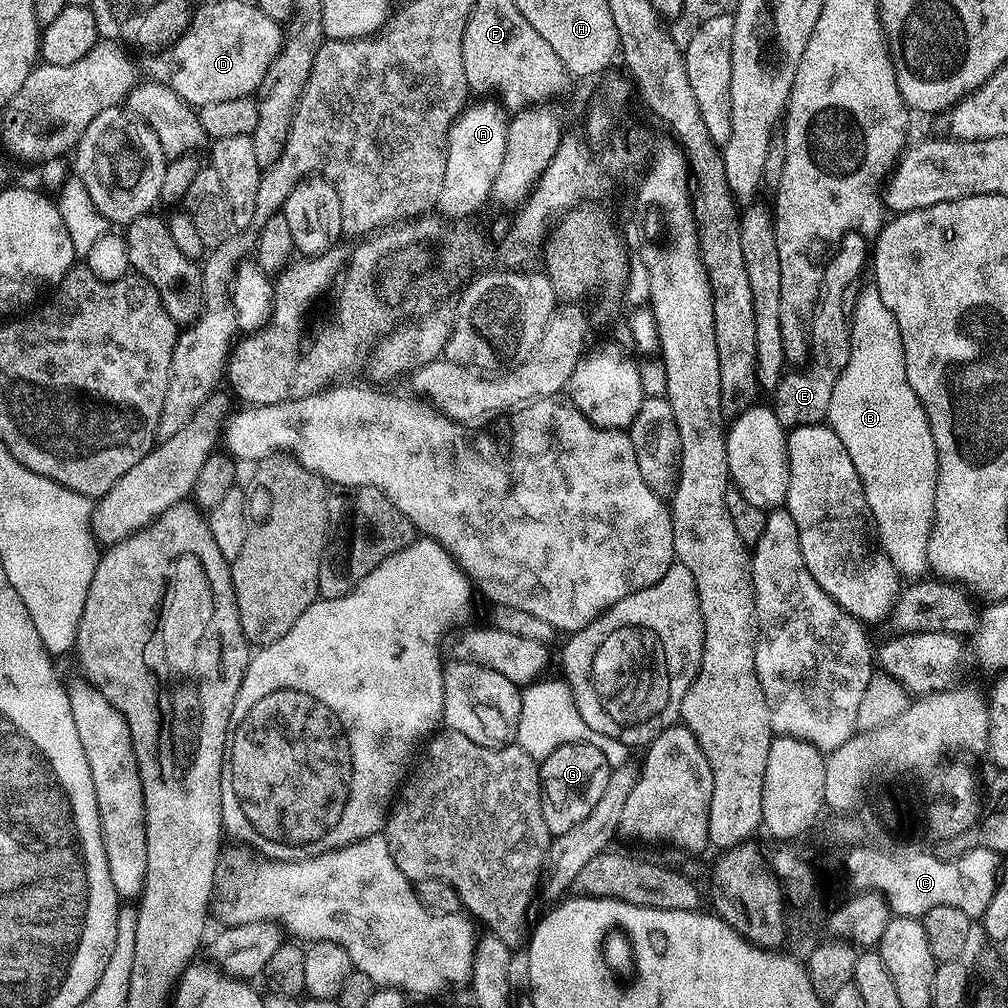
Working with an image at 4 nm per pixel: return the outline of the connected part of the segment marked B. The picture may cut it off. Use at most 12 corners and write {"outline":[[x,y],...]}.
{"outline":[[872,282],[827,423],[901,577],[929,571],[936,447]]}

